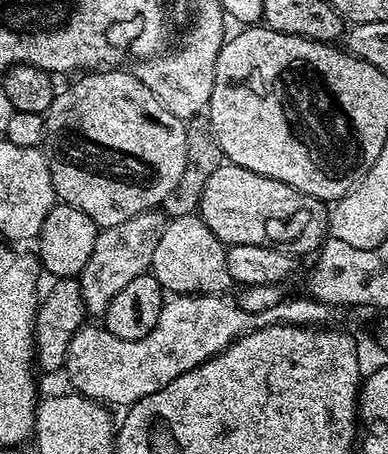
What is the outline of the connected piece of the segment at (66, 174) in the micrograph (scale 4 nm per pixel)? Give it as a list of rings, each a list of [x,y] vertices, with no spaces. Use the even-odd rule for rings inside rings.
[[[112,69],[109,73],[100,72],[104,71],[85,72],[81,76],[84,77],[81,81],[74,82],[69,89],[64,89],[61,93],[59,90],[53,96],[52,106],[48,108],[44,123],[46,127],[44,145],[46,146],[48,166],[50,167],[50,175],[52,176],[57,198],[63,204],[70,207],[78,207],[78,211],[90,215],[90,219],[96,226],[100,229],[106,229],[114,227],[118,223],[123,223],[126,219],[134,219],[134,215],[147,213],[163,206],[164,200],[176,190],[178,183],[182,179],[182,171],[186,167],[186,125],[185,122],[168,110],[168,106],[161,103],[158,94],[149,85],[144,84],[136,76],[135,72],[128,71],[128,73],[123,73],[120,69]]]

